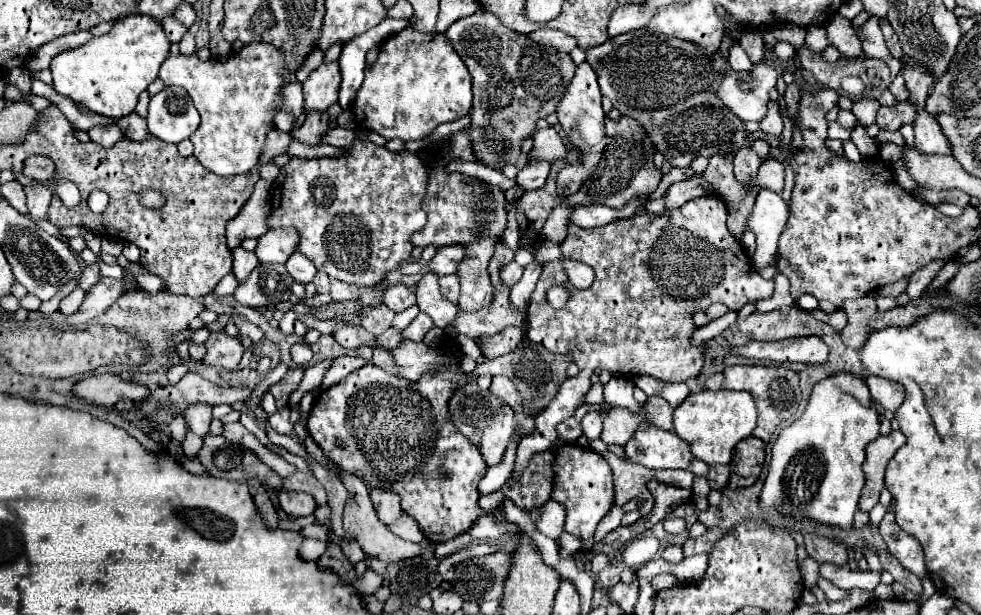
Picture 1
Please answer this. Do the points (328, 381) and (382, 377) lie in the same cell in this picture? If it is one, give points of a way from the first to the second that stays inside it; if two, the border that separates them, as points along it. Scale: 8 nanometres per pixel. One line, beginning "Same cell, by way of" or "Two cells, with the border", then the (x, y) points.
Two cells, with the border (322, 391), (338, 384), (349, 374), (362, 368), (366, 363)

